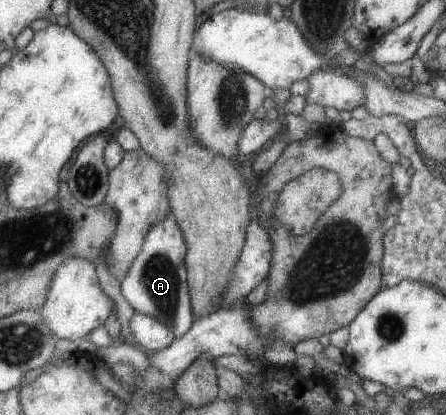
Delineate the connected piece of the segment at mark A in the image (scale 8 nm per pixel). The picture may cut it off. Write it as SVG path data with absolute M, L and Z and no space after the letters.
M172 213L159 224L151 226L145 234L141 252L135 256L129 272L121 284L125 300L135 312L149 314L161 324L165 324L174 338L181 338L193 325L196 315L191 305L188 273L185 265L186 244L183 232Z

